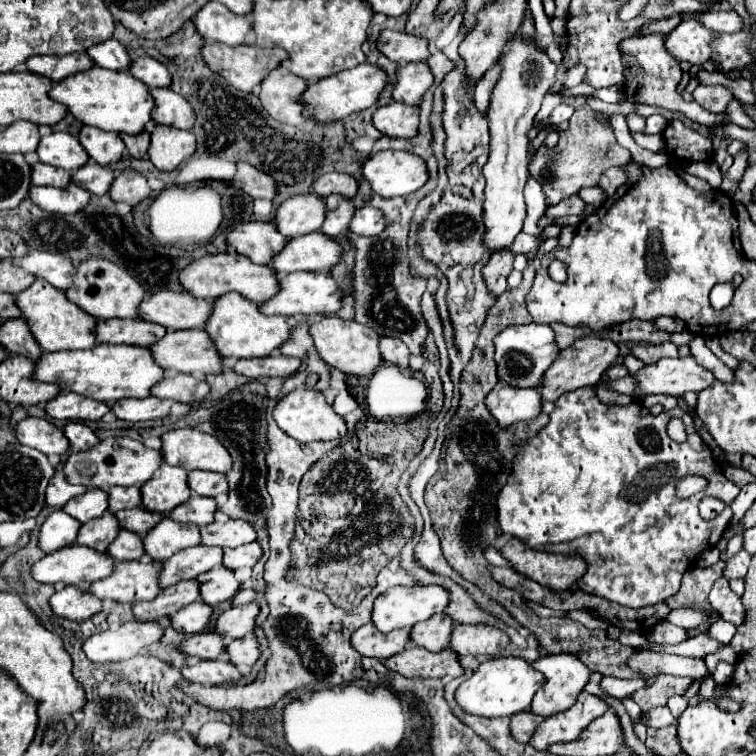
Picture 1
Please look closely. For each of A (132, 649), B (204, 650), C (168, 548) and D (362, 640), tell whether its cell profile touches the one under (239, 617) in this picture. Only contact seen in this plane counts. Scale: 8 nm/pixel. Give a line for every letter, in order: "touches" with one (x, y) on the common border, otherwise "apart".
A: apart
B: touches (219, 633)
C: apart
D: apart

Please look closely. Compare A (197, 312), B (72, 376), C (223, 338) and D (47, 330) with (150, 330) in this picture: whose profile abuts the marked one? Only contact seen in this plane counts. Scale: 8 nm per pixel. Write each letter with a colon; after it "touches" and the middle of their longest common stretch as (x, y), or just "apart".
A: touches (154, 322)
B: touches (123, 343)
C: apart
D: touches (95, 332)

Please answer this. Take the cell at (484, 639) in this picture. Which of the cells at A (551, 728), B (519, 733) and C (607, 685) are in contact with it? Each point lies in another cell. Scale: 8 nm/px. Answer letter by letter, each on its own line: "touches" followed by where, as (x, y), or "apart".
A: apart
B: apart
C: apart

